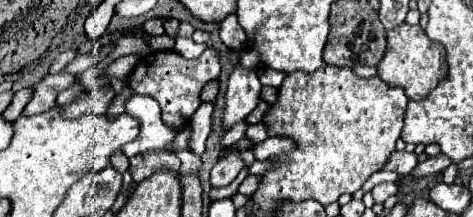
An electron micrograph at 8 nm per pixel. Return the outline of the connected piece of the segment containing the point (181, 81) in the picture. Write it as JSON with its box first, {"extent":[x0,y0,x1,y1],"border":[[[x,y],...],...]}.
{"extent":[130,47,222,129],"border":[[[206,47],[206,51],[198,59],[184,59],[182,55],[176,55],[174,51],[152,51],[140,59],[136,69],[130,75],[130,87],[140,95],[154,97],[162,107],[162,121],[172,127],[180,129],[188,119],[194,115],[194,111],[200,107],[200,93],[204,85],[212,79],[218,79],[222,71],[220,65],[220,53],[214,47]]]}

